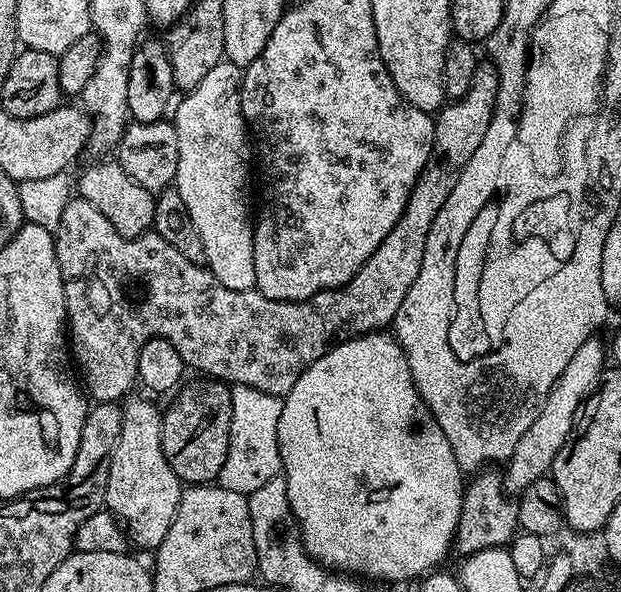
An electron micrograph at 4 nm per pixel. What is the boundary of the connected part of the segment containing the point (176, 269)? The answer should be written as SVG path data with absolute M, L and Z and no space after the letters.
M488 62L477 63L474 70L474 79L470 81L470 90L466 90L464 98L445 103L440 111L435 113L436 129L434 130L434 146L430 150L430 158L426 162L422 174L418 174L418 182L414 182L414 190L406 202L406 210L402 210L402 218L398 218L398 222L394 222L394 230L390 230L390 234L386 234L386 238L382 238L382 246L378 246L378 250L374 250L374 254L370 254L370 258L366 258L366 262L358 270L358 274L354 274L354 278L350 278L350 282L346 282L337 289L327 288L305 300L271 300L255 290L250 292L230 290L226 286L222 286L222 282L218 282L218 278L214 278L214 274L208 271L204 264L195 264L190 262L190 258L182 258L182 254L178 254L176 247L168 239L161 236L159 232L155 230L143 232L138 238L124 240L122 234L118 234L118 230L114 230L114 226L110 226L110 222L106 222L106 218L102 218L102 214L98 214L98 210L94 210L94 206L90 206L90 202L86 202L82 198L72 198L62 211L62 218L58 222L54 235L56 237L58 270L62 274L62 282L64 283L64 304L68 308L66 328L70 333L70 352L74 357L74 364L78 372L78 367L80 367L81 373L79 372L79 375L82 377L82 384L87 395L96 402L123 401L129 395L130 389L128 387L137 383L136 367L142 346L150 338L161 336L170 341L174 350L178 350L178 354L182 354L185 365L189 369L197 368L198 371L204 372L200 374L205 377L219 380L229 386L233 384L250 386L254 390L262 390L266 394L274 394L282 398L290 390L290 386L294 386L294 382L298 382L301 374L311 364L318 362L318 358L322 358L322 354L326 354L334 345L352 340L355 336L365 336L368 332L387 329L387 324L389 327L396 319L398 306L402 306L402 298L406 298L410 286L414 286L414 278L418 278L418 270L422 270L422 254L426 254L426 234L430 234L430 226L434 226L434 218L438 218L442 205L450 198L450 190L454 190L454 182L458 182L458 174L466 166L466 162L470 162L474 150L478 150L479 144L482 143L482 134L486 134L486 126L490 126L490 118L496 105L497 94L498 74L495 68Z

